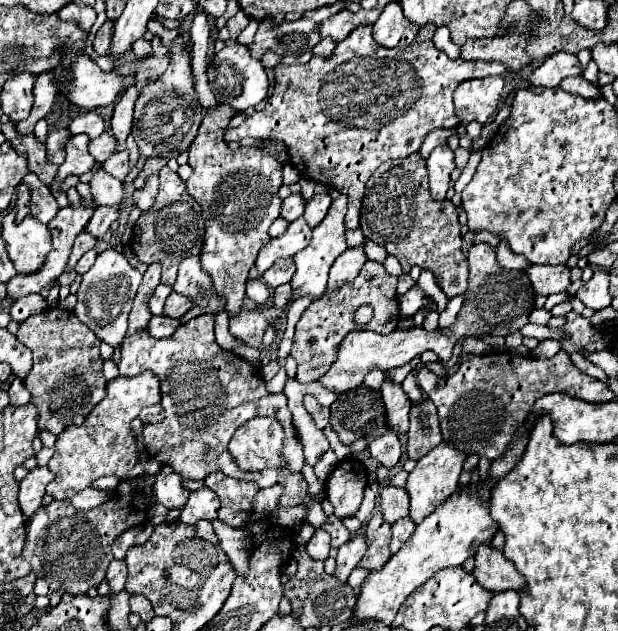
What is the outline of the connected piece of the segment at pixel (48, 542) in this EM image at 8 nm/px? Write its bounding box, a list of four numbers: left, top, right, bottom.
[21,492,147,594]

